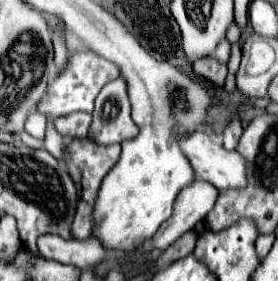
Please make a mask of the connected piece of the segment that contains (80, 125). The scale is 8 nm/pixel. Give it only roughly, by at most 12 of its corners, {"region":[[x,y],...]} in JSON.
{"region":[[90,114],[56,118],[56,130],[68,138],[88,136]]}

